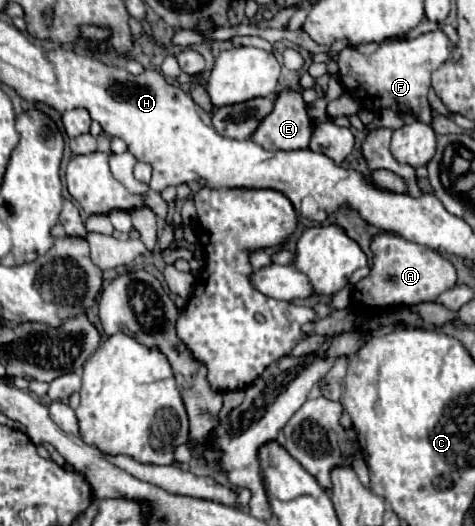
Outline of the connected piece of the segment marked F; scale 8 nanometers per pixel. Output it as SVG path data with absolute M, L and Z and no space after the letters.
M433 30L413 40L381 44L373 54L361 54L353 48L343 48L339 54L339 82L343 90L359 102L361 108L387 108L403 118L409 116L429 124L435 116L427 100L431 88L431 74L451 56L451 50L453 44L443 34L443 30Z

